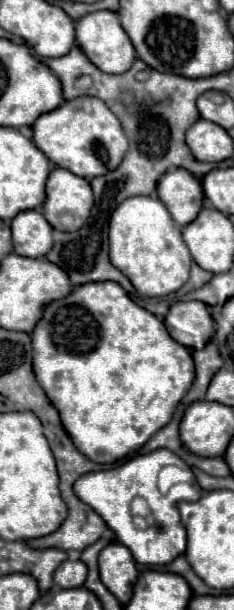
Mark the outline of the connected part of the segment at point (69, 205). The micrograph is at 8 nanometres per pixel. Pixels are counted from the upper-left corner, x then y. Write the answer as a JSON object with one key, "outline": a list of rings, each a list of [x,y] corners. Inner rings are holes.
{"outline":[[[55,167],[49,175],[49,189],[45,187],[45,191],[49,193],[49,201],[45,197],[41,211],[43,211],[45,219],[49,221],[49,225],[53,225],[53,229],[57,229],[57,231],[77,231],[85,223],[85,219],[89,217],[89,211],[93,207],[93,193],[91,193],[89,181],[73,175],[67,169]]]}

